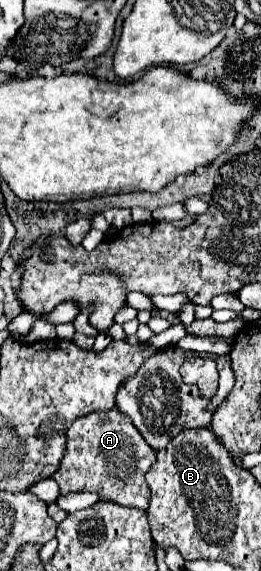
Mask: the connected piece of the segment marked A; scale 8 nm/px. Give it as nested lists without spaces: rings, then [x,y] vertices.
[[[113,407],[109,411],[89,413],[69,427],[65,455],[51,479],[57,481],[61,495],[75,491],[95,491],[101,501],[105,499],[125,507],[147,509],[149,487],[145,483],[145,473],[153,461],[155,451],[133,427],[133,421]]]

